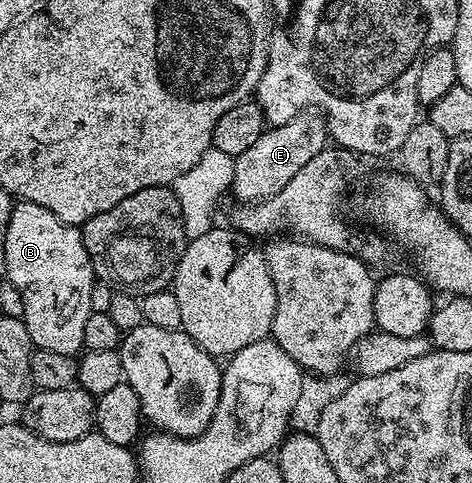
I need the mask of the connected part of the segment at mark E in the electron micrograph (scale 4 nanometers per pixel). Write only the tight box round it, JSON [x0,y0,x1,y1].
[231,111,330,203]

